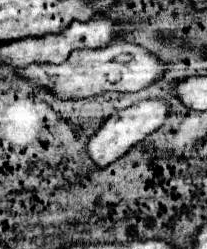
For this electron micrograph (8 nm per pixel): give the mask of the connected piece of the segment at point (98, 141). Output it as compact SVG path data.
M144 99L144 101L136 103L134 107L120 109L110 119L106 119L106 123L90 137L86 151L88 151L88 155L92 157L92 161L98 167L106 167L108 163L122 157L132 145L136 145L146 135L156 131L168 119L168 115L170 115L170 107L168 107L168 103L164 99Z

